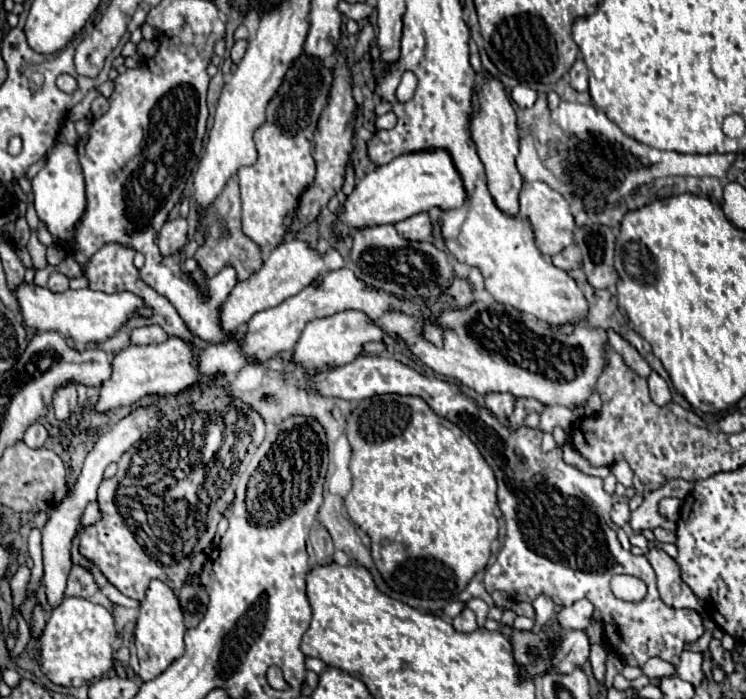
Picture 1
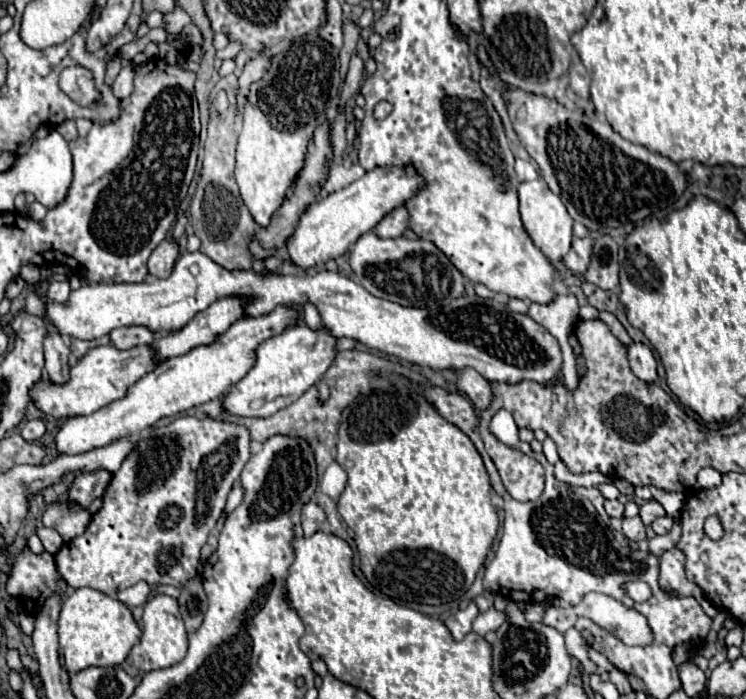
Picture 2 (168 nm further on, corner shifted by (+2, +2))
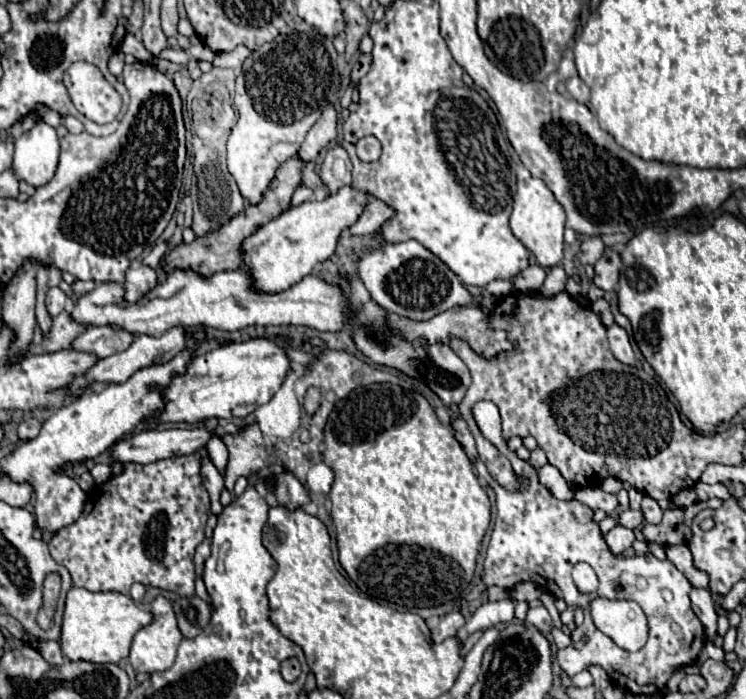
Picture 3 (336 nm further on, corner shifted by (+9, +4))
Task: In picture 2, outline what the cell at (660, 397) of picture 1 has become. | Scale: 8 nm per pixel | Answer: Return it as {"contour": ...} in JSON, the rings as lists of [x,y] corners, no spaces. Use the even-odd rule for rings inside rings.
{"contour":[[[630,343],[626,349],[628,349],[628,363],[630,363],[630,369],[634,371],[634,375],[646,383],[656,381],[656,377],[658,377],[656,359],[654,359],[650,347],[646,347],[644,343]]]}

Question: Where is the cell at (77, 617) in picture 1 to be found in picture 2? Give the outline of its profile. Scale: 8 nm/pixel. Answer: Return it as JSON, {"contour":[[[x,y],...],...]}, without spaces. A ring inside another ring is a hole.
{"contour":[[[74,589],[60,609],[58,619],[60,635],[60,663],[74,675],[86,667],[116,667],[122,665],[130,649],[140,641],[142,629],[138,627],[132,611],[118,599],[112,599],[94,589]]]}

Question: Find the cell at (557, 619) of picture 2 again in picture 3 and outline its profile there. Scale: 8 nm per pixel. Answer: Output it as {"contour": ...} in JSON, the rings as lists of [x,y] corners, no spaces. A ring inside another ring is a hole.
{"contour":[[[541,605],[541,607],[533,607],[533,609],[529,609],[529,613],[527,613],[527,621],[531,623],[531,625],[535,625],[541,633],[549,633],[551,629],[553,629],[553,619],[551,619],[551,615],[549,615],[549,611]]]}

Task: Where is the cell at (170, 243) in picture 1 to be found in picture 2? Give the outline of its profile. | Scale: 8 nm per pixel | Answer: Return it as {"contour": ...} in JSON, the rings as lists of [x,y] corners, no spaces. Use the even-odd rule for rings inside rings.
{"contour":[[[166,239],[152,251],[148,259],[148,273],[156,279],[166,279],[172,273],[176,259],[178,259],[178,243]]]}

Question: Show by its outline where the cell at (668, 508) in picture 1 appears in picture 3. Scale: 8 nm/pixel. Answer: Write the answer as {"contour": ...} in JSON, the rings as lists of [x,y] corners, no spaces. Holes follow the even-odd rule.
{"contour":[[[633,509],[621,511],[621,513],[619,513],[619,523],[621,523],[623,527],[637,529],[637,527],[643,525],[643,511],[633,511]]]}

